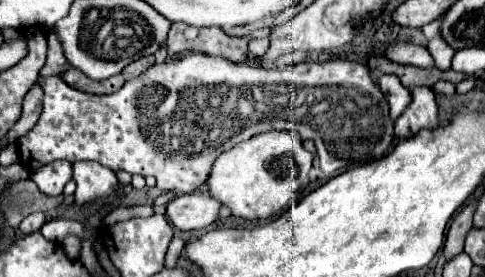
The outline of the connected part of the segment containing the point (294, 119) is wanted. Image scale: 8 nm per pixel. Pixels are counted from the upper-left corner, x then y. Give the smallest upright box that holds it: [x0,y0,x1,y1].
[16,54,394,194]

